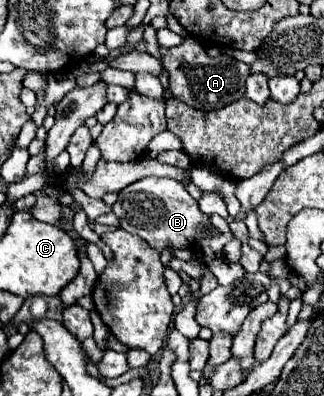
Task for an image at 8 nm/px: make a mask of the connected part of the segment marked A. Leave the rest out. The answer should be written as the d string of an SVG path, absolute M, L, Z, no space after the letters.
M187 36L183 44L175 48L161 48L161 54L163 66L169 72L171 94L195 110L219 110L245 94L245 78L249 76L249 66L227 54L209 58L195 38Z

